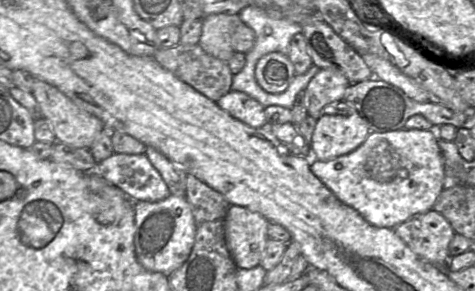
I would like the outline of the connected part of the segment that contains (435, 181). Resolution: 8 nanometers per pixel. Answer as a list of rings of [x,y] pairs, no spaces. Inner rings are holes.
[[[432,126],[432,128],[429,130],[406,130],[402,128],[400,130],[393,130],[387,132],[371,132],[368,135],[367,139],[358,148],[348,154],[327,161],[310,159],[310,170],[328,189],[333,192],[333,194],[341,202],[356,209],[370,224],[377,227],[387,227],[394,229],[395,227],[407,221],[414,215],[431,210],[438,196],[444,189],[444,165],[441,150],[437,142],[437,127],[439,126]]]

